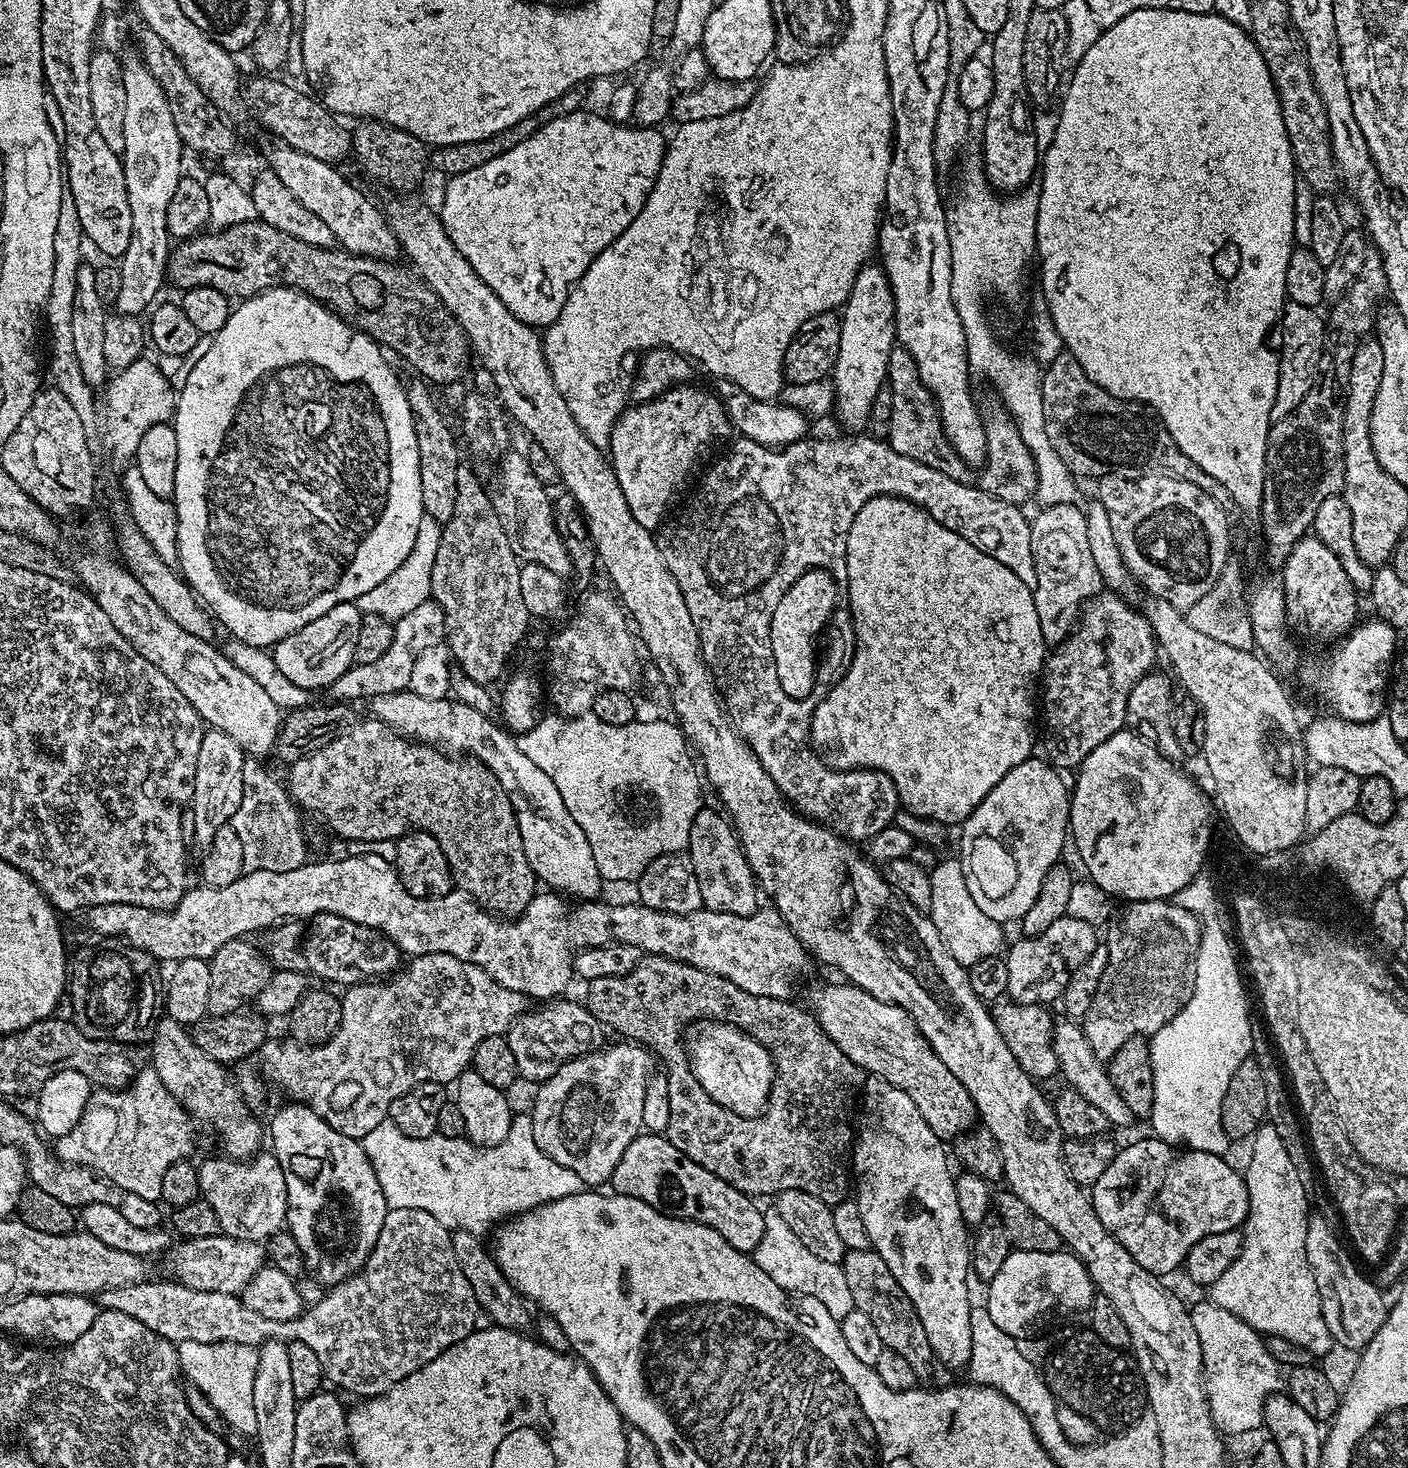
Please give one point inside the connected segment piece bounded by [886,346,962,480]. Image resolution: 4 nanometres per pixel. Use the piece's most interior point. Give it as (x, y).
(914, 428)

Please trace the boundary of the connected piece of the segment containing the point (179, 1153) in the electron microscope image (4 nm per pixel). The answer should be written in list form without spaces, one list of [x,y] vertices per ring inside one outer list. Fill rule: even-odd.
[[[144,1066],[136,1073],[136,1077],[124,1088],[102,1088],[97,1087],[92,1096],[88,1099],[86,1110],[82,1112],[82,1118],[78,1118],[78,1126],[70,1130],[70,1134],[62,1134],[55,1137],[54,1151],[56,1157],[67,1164],[88,1164],[88,1156],[96,1156],[95,1167],[104,1170],[109,1166],[108,1160],[116,1156],[120,1164],[124,1164],[124,1176],[117,1175],[115,1182],[120,1187],[121,1193],[139,1194],[142,1198],[150,1197],[152,1200],[160,1200],[160,1187],[162,1186],[162,1174],[170,1166],[174,1166],[177,1160],[187,1160],[192,1152],[192,1128],[193,1121],[190,1119],[183,1106],[178,1103],[162,1086],[162,1082],[156,1069],[151,1066]]]

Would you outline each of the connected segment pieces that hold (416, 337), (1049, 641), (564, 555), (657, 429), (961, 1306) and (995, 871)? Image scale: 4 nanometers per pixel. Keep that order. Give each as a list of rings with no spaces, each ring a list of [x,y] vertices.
[[[259,218],[209,233],[209,236],[197,234],[181,240],[171,249],[166,276],[171,283],[173,280],[177,284],[177,289],[210,286],[214,290],[222,290],[222,294],[229,298],[247,298],[271,288],[296,288],[307,296],[313,296],[319,304],[326,305],[359,332],[365,332],[389,353],[397,352],[429,385],[456,384],[467,374],[468,356],[470,360],[468,336],[438,294],[434,294],[431,286],[425,284],[415,271],[407,267],[396,268],[400,266],[392,262],[356,256],[339,246],[310,246],[310,242],[302,242],[302,238],[293,238],[291,234],[282,234],[282,230],[274,230],[274,226]]]
[[[1049,504],[1031,517],[1032,549],[1038,582],[1032,589],[1034,606],[1038,610],[1038,626],[1042,626],[1045,645],[1058,646],[1076,627],[1081,609],[1102,591],[1098,566],[1090,554],[1086,539],[1085,509],[1071,504]]]
[[[509,450],[498,461],[500,477],[496,480],[496,492],[491,493],[494,514],[506,530],[510,550],[514,550],[517,560],[526,564],[546,566],[554,574],[565,578],[573,575],[572,559],[556,529],[552,513],[553,497],[548,497],[549,489],[530,470],[530,462],[523,451]]]
[[[677,386],[652,400],[637,403],[637,408],[625,407],[612,428],[607,446],[610,463],[638,526],[659,529],[676,491],[691,478],[700,456],[706,455],[719,440],[729,439],[730,425],[723,400],[715,391],[692,387]]]
[[[869,1075],[867,1079],[865,1079],[862,1089],[862,1108],[863,1104],[864,1117],[862,1117],[861,1120],[859,1117],[858,1120],[858,1131],[854,1136],[854,1147],[850,1152],[850,1164],[854,1169],[855,1175],[856,1172],[860,1175],[860,1193],[855,1193],[854,1199],[858,1206],[858,1214],[862,1214],[862,1226],[866,1226],[868,1243],[872,1251],[880,1255],[882,1262],[886,1262],[886,1266],[890,1266],[890,1274],[894,1274],[894,1278],[898,1278],[898,1286],[902,1286],[906,1298],[910,1298],[910,1302],[922,1322],[922,1330],[926,1330],[926,1342],[930,1342],[933,1357],[935,1357],[939,1363],[941,1360],[948,1368],[963,1369],[965,1365],[967,1365],[968,1359],[970,1358],[970,1350],[972,1349],[970,1314],[972,1313],[974,1304],[973,1301],[968,1301],[968,1280],[970,1281],[970,1234],[958,1210],[956,1181],[954,1179],[954,1172],[948,1169],[950,1156],[946,1151],[945,1141],[940,1140],[934,1134],[934,1130],[930,1130],[930,1126],[926,1126],[926,1118],[922,1118],[922,1114],[918,1114],[918,1106],[914,1106],[910,1094],[898,1090],[898,1086],[894,1086],[882,1078]]]
[[[1029,758],[1023,760],[1018,766],[1014,766],[1014,770],[1010,770],[1006,774],[1006,778],[1002,778],[1002,782],[998,782],[998,786],[994,786],[994,790],[990,790],[990,794],[986,794],[986,798],[979,804],[973,812],[970,813],[968,819],[964,821],[960,832],[960,853],[958,859],[962,870],[966,874],[966,887],[970,889],[970,894],[974,898],[974,902],[978,902],[978,906],[982,909],[982,914],[994,918],[1001,922],[1019,921],[1026,914],[1026,910],[1030,910],[1030,906],[1034,906],[1034,898],[1038,898],[1038,889],[1042,887],[1042,878],[1046,878],[1046,870],[1050,870],[1061,859],[1060,851],[1064,848],[1064,840],[1069,839],[1070,825],[1068,822],[1068,810],[1070,807],[1070,788],[1059,771],[1048,763],[1047,759]]]

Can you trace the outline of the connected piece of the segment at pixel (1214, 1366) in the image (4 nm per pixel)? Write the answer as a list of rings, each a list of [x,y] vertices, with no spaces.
[[[1201,1299],[1201,1304],[1192,1304],[1190,1311],[1194,1330],[1198,1333],[1198,1342],[1202,1346],[1202,1362],[1204,1363],[1204,1393],[1208,1399],[1208,1409],[1212,1421],[1222,1426],[1228,1432],[1252,1432],[1264,1422],[1264,1404],[1270,1397],[1277,1395],[1282,1388],[1282,1368],[1270,1354],[1267,1343],[1261,1333],[1242,1322],[1230,1310],[1222,1310],[1222,1306],[1212,1303],[1211,1300]]]

